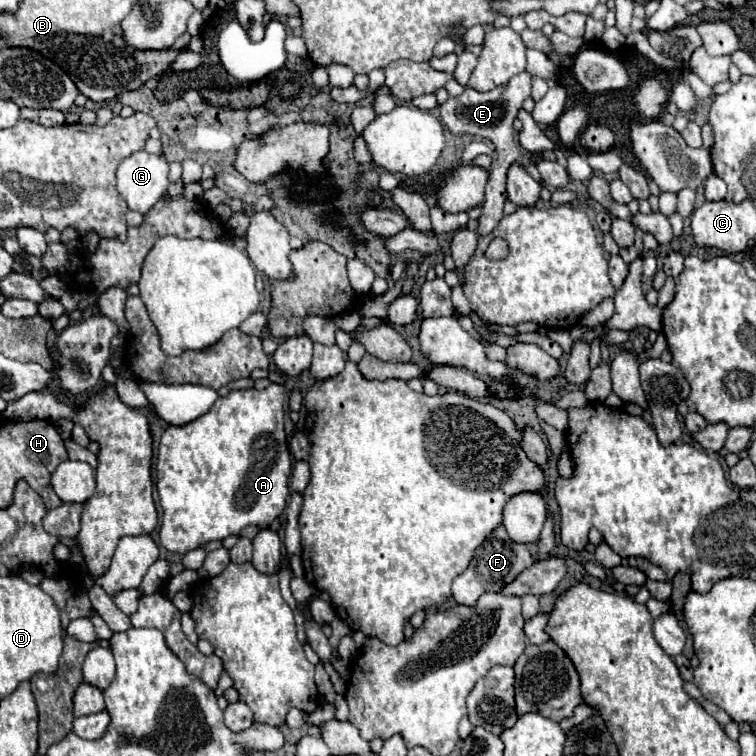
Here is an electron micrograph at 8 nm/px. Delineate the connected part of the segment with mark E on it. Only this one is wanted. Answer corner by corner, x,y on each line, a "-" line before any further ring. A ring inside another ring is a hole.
522,71
518,75
514,75
508,83
486,91
486,93
478,93
472,91
470,87
460,95
460,97
448,97
448,101
440,107
440,117
442,123
456,135
476,135
476,137
484,137
490,139
496,147
496,161
490,169
490,179
486,185
486,203
482,205
482,217
478,219
478,235
488,235
496,229
496,225
502,219
502,207
506,201
506,173
508,167
518,159
520,155
520,147
516,143
514,137
514,127
512,121
516,119
518,111
522,109
522,103
526,97
530,97
530,89
532,89
532,73

